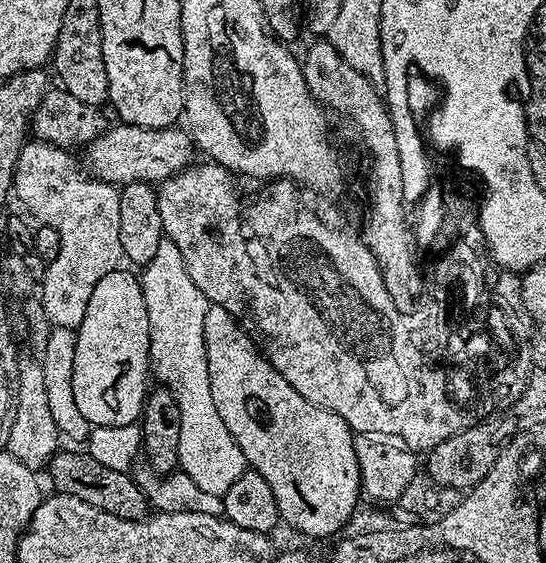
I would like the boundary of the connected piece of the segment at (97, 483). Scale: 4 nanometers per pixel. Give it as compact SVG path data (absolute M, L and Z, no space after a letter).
M81 450L81 452L56 451L49 463L50 470L52 478L55 479L54 491L56 493L81 498L85 502L89 502L89 506L97 506L97 510L117 514L117 518L141 520L148 515L147 496L135 484L134 475L101 466L87 450Z

